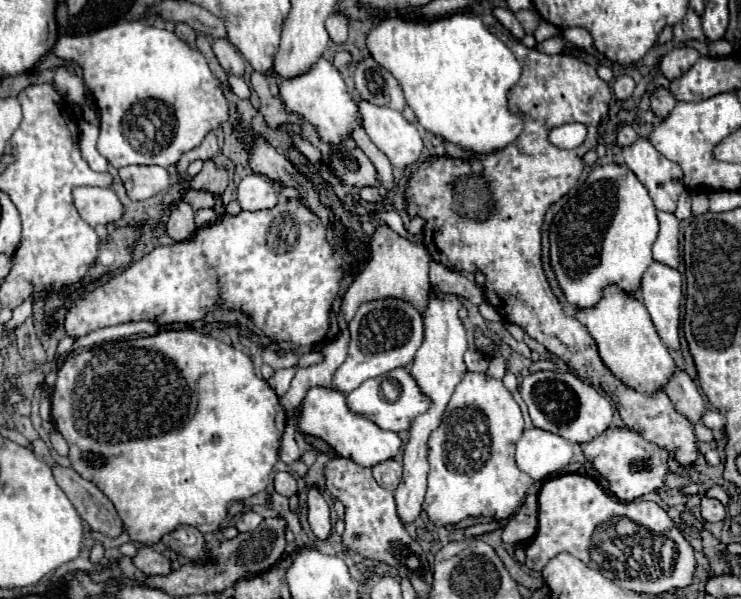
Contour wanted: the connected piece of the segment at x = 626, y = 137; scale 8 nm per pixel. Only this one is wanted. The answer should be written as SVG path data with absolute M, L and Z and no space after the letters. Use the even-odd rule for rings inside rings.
M624 126L620 132L618 132L618 144L624 148L624 146L632 146L636 142L638 134L634 132L634 128L630 126Z

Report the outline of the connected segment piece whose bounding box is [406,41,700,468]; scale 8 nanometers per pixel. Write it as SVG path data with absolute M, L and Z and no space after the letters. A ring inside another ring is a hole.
M519 41L511 49L522 67L518 84L516 84L516 88L510 90L510 96L508 96L510 110L524 114L524 130L520 134L520 148L516 146L516 142L512 142L504 150L498 150L492 156L488 156L488 160L484 158L484 170L480 172L480 176L475 176L467 161L450 156L431 157L410 178L410 184L406 188L408 214L412 218L414 216L426 218L424 246L434 260L438 260L440 264L444 264L456 272L474 272L474 268L478 272L482 272L486 276L484 296L500 312L502 320L510 320L510 322L520 324L532 338L536 338L540 344L544 344L552 354L560 356L584 382L598 384L612 398L612 402L618 408L628 430L632 430L632 432L640 434L644 440L650 440L650 442L658 444L660 448L668 450L670 456L680 466L690 468L690 466L694 466L698 452L700 452L696 446L694 426L682 414L676 412L674 404L668 400L668 396L662 390L656 392L654 396L638 394L636 390L624 386L604 366L604 362L598 356L596 342L588 334L586 326L580 324L576 318L566 316L560 302L550 292L550 286L546 282L542 262L540 262L540 250L542 250L542 246L540 246L542 230L540 228L542 228L544 212L550 208L550 204L558 202L564 194L568 194L568 190L578 182L582 168L584 168L582 156L588 150L596 148L598 124L602 122L602 118L606 118L610 98L612 98L610 86L598 78L594 66L590 66L578 58L572 58L568 54L548 56L548 54L538 52L536 48L527 48ZM524 82L530 82L532 86L528 88L528 86L524 86ZM566 122L584 122L588 126L588 138L580 148L562 150L562 148L556 148L554 144L548 142L548 132L554 126L560 126Z

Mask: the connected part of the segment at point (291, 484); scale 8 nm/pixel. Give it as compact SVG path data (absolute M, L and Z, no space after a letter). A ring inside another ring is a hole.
M276 472L276 476L274 476L274 488L276 488L278 494L288 496L288 498L298 494L296 478L292 474L288 474L288 472Z

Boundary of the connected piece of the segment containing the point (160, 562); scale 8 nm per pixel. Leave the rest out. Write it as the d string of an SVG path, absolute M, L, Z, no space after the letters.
M150 546L138 548L136 556L132 558L134 566L142 570L146 576L156 576L156 574L168 574L170 572L170 560L164 558L160 552L152 550Z

